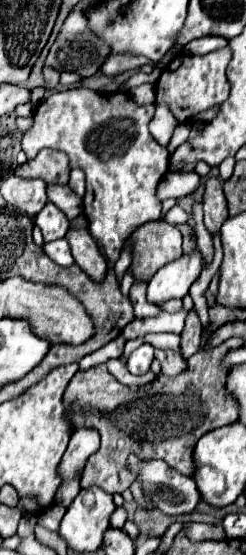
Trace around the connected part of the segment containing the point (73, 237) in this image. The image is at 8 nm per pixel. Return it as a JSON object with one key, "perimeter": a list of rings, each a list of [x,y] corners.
{"perimeter":[[[80,226],[80,228],[70,228],[70,232],[66,234],[66,240],[70,242],[72,248],[72,256],[76,260],[76,264],[92,278],[92,280],[102,280],[108,264],[106,258],[102,256],[98,244],[94,242],[88,226]]]}

